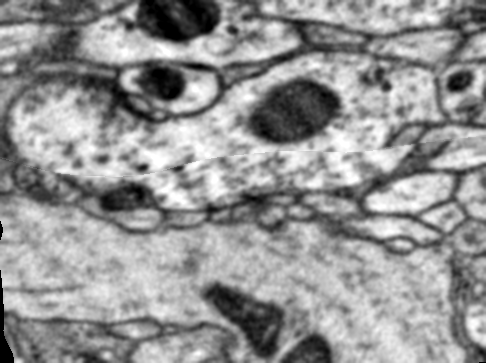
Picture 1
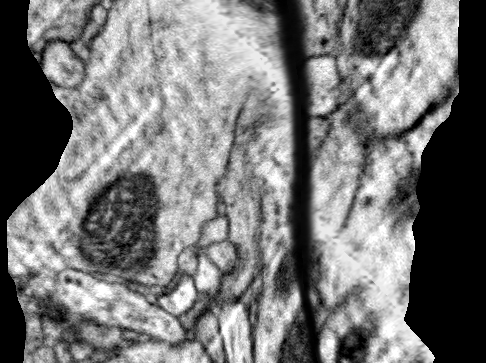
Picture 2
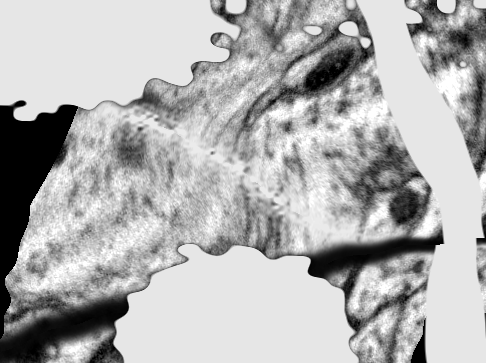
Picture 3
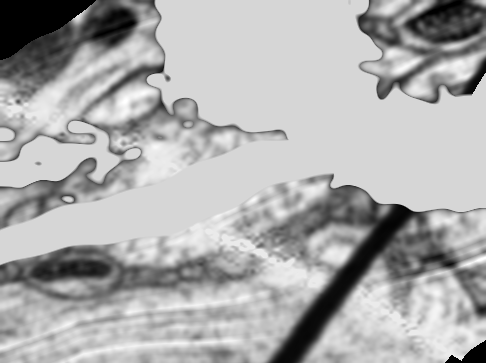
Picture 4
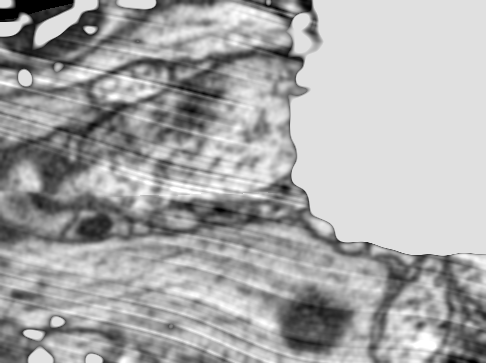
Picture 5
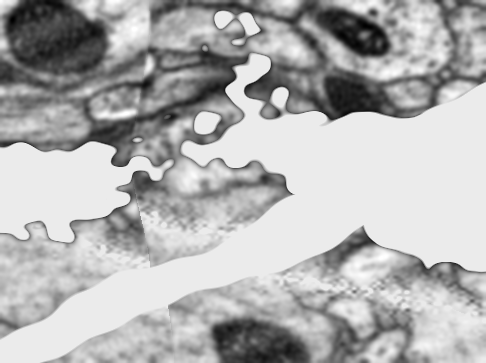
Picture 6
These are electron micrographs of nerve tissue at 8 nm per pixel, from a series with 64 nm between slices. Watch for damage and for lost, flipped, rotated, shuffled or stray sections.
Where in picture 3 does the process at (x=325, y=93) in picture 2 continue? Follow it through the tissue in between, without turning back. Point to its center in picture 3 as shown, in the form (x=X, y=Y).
(x=394, y=211)

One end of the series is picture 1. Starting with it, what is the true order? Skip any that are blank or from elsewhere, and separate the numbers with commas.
1, 3, 4, 5, 6, 2

